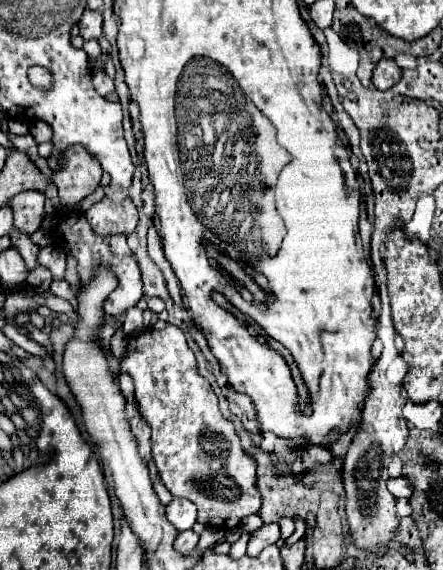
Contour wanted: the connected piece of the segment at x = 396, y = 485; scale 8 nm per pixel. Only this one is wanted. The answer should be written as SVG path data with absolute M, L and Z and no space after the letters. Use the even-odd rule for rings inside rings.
M399 476L399 478L389 478L389 480L387 480L387 490L389 490L395 498L409 498L411 492L413 492L409 480L405 480L403 476Z

